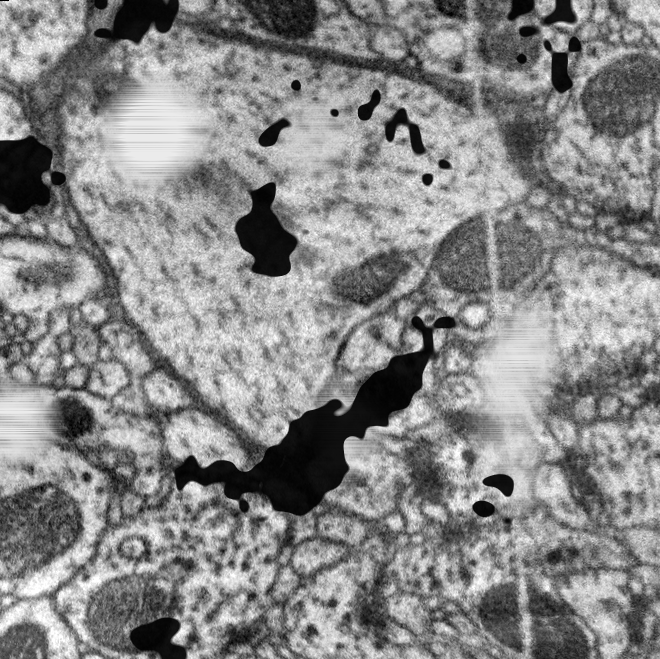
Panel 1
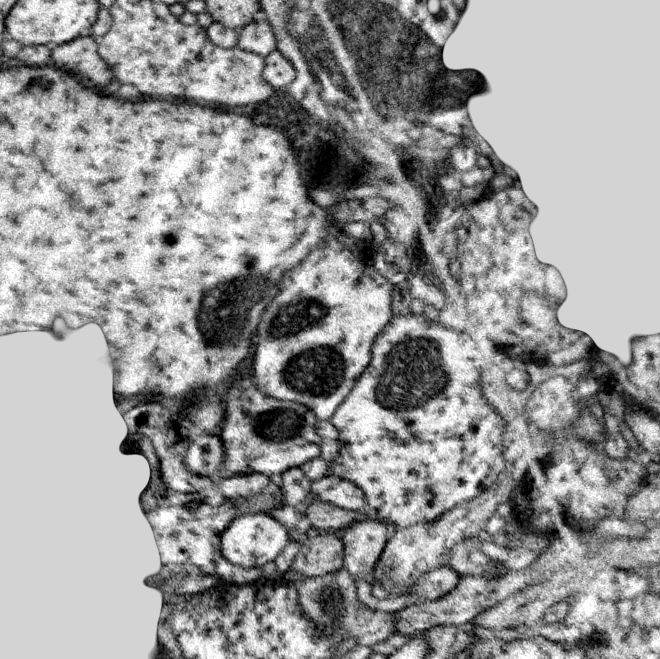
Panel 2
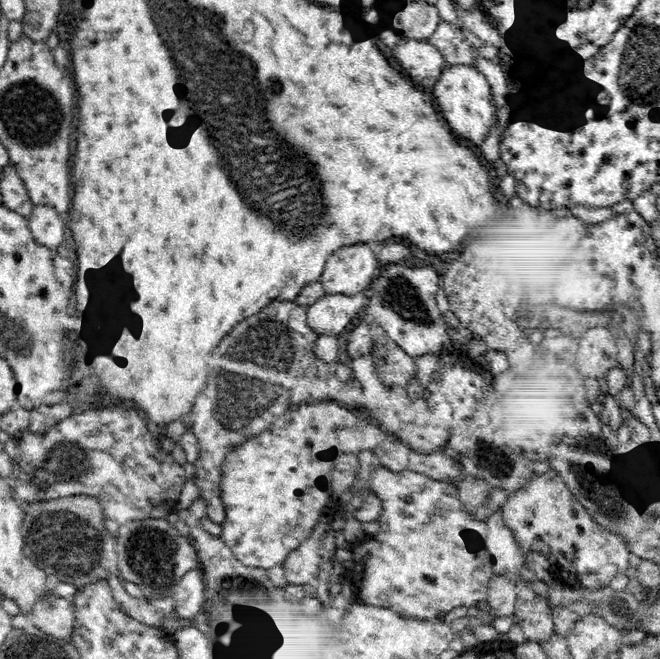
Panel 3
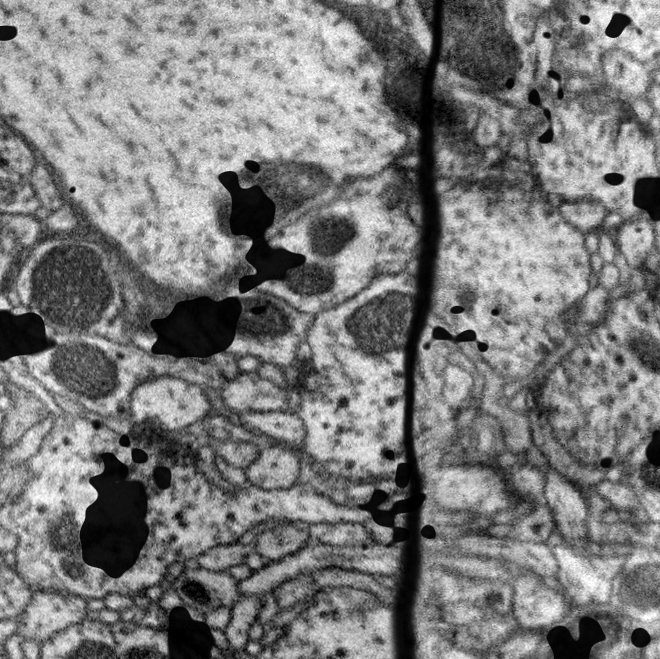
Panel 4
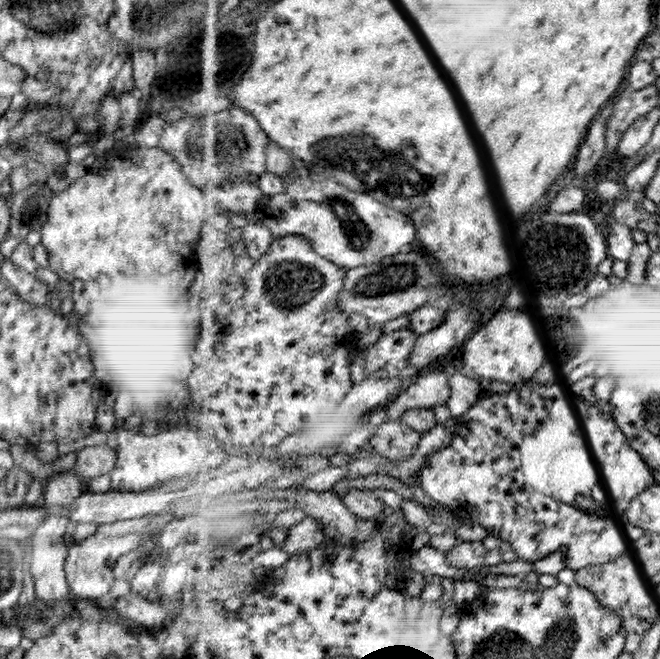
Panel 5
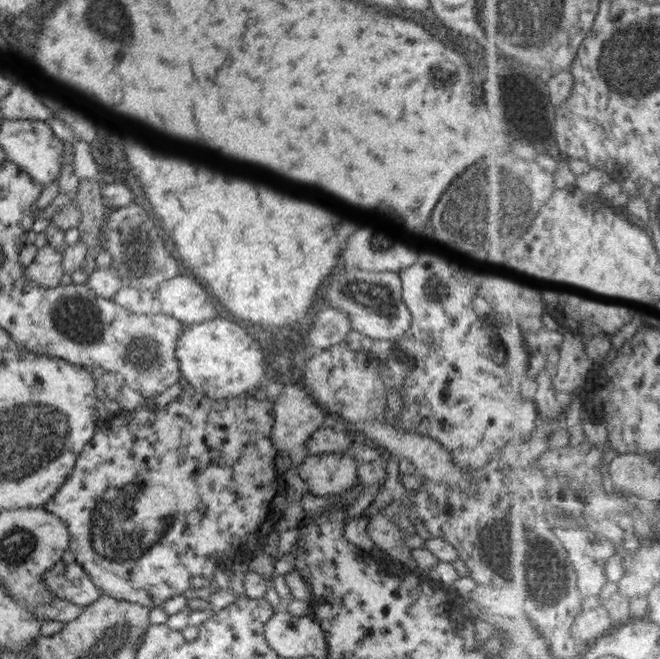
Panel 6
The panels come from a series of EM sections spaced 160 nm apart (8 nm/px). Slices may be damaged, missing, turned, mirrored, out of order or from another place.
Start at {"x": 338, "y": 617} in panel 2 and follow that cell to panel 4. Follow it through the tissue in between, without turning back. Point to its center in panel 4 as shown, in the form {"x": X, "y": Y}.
{"x": 274, "y": 544}

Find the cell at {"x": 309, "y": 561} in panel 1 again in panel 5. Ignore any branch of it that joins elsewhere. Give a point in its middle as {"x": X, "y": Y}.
{"x": 395, "y": 441}

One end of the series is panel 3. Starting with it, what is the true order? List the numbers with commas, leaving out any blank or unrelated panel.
3, 1, 6, 5, 4, 2

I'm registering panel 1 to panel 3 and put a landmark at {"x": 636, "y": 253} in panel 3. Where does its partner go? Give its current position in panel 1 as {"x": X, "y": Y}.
{"x": 313, "y": 626}

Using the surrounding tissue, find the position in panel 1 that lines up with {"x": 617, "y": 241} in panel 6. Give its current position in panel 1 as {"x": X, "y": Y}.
{"x": 615, "y": 279}

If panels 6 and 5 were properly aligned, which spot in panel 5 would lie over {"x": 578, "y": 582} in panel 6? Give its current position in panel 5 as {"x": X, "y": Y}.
{"x": 141, "y": 570}

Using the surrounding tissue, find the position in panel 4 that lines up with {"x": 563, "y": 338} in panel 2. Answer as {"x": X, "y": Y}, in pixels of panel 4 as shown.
{"x": 511, "y": 349}

